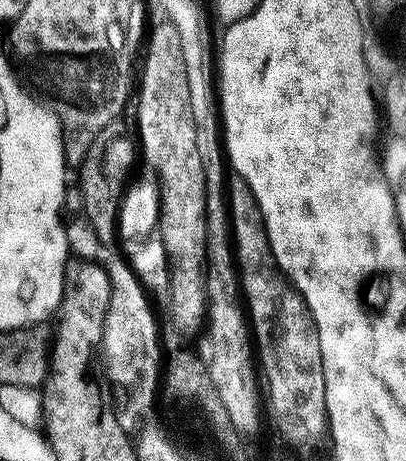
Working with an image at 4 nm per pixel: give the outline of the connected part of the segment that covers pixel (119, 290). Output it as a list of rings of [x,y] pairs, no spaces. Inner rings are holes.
[[[92,233],[79,241],[78,247],[81,258],[91,259],[108,273],[110,282],[110,300],[108,313],[104,316],[104,329],[100,351],[106,354],[106,375],[122,390],[123,396],[154,395],[158,387],[158,362],[164,359],[164,351],[160,346],[160,328],[154,324],[154,311],[146,300],[147,292],[135,269],[126,259],[122,260],[113,250],[111,244],[100,241]]]

